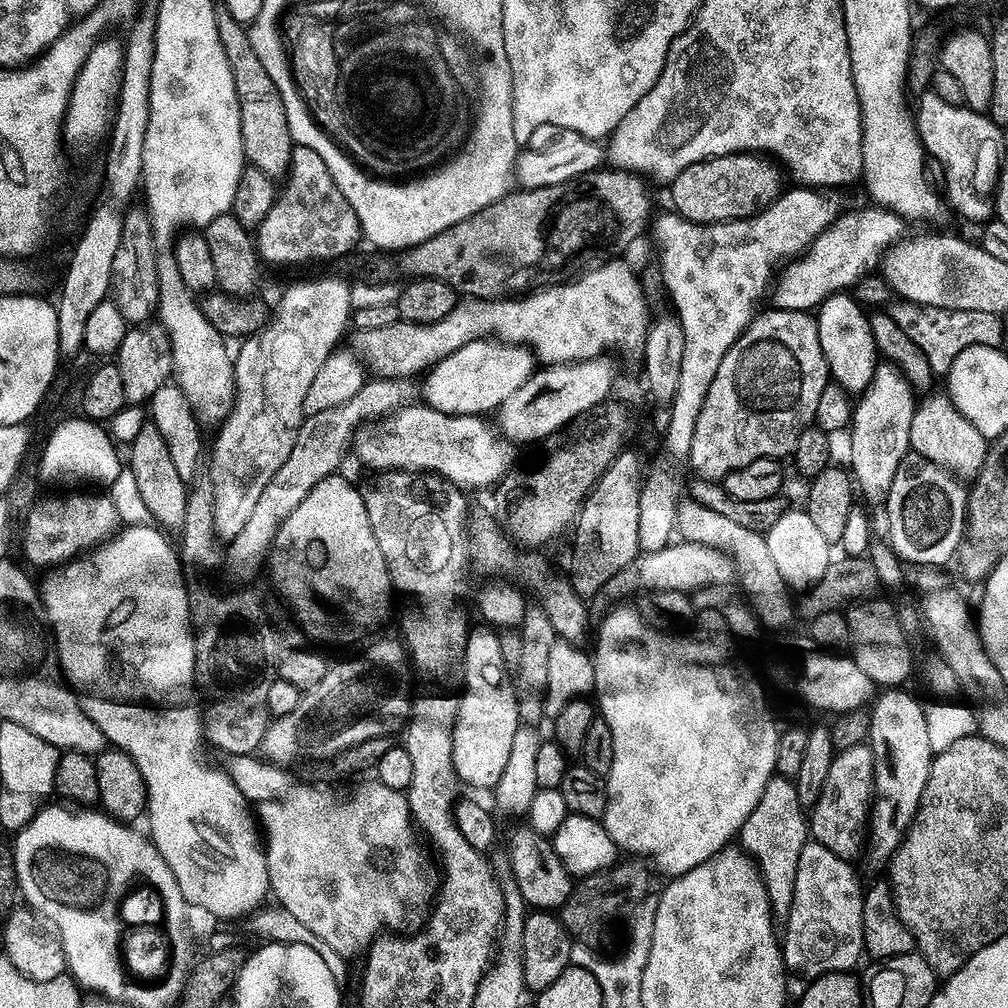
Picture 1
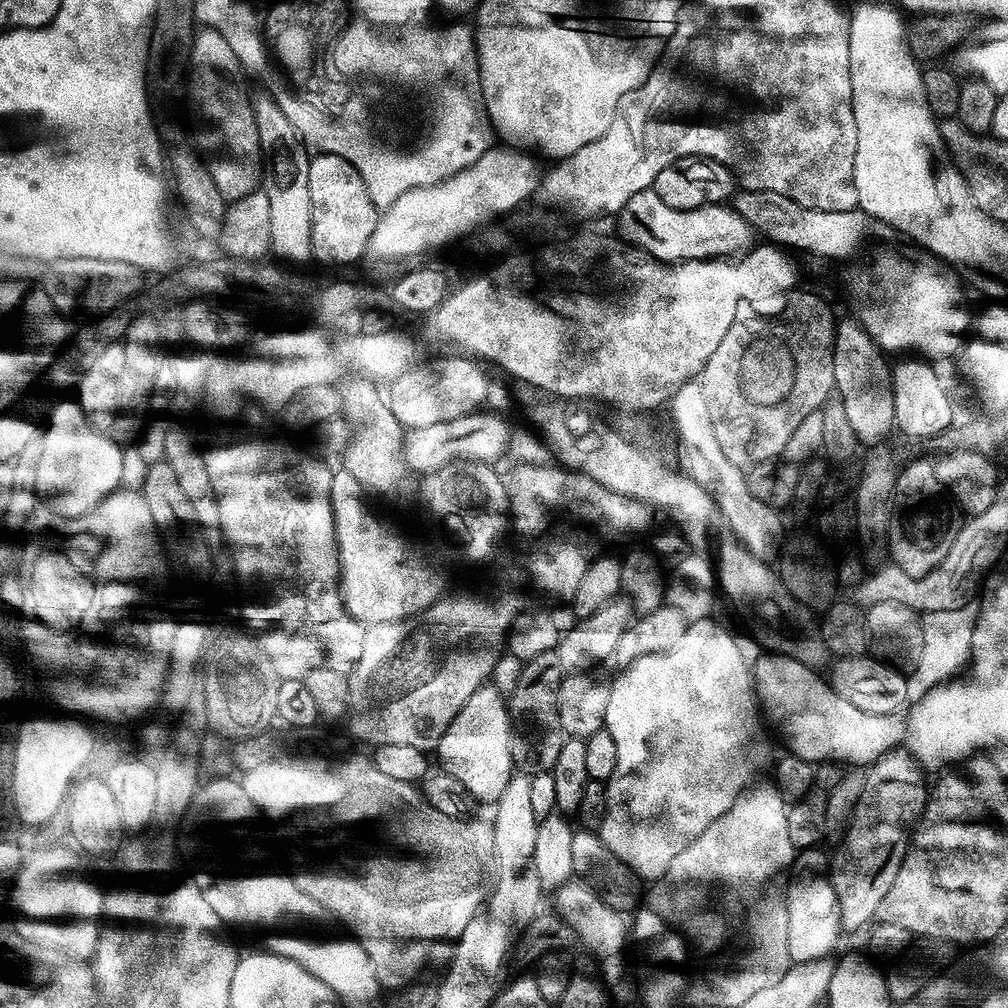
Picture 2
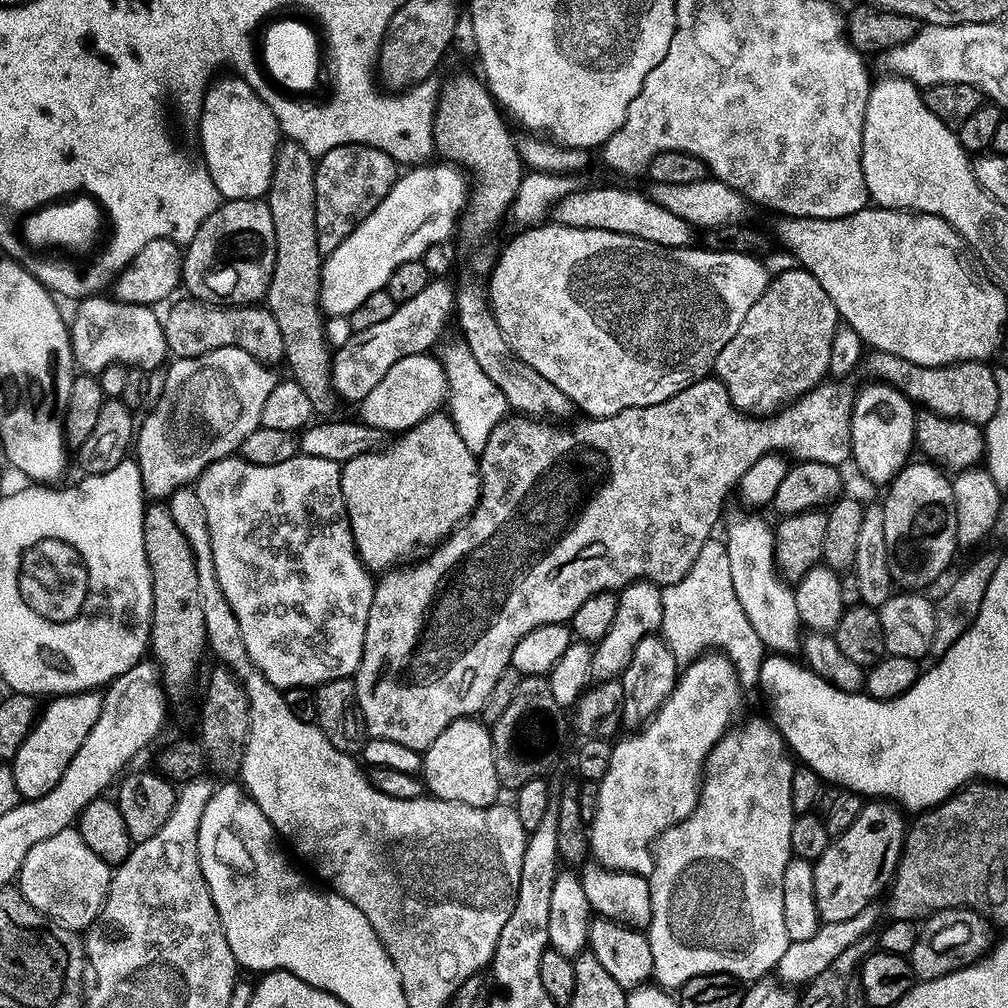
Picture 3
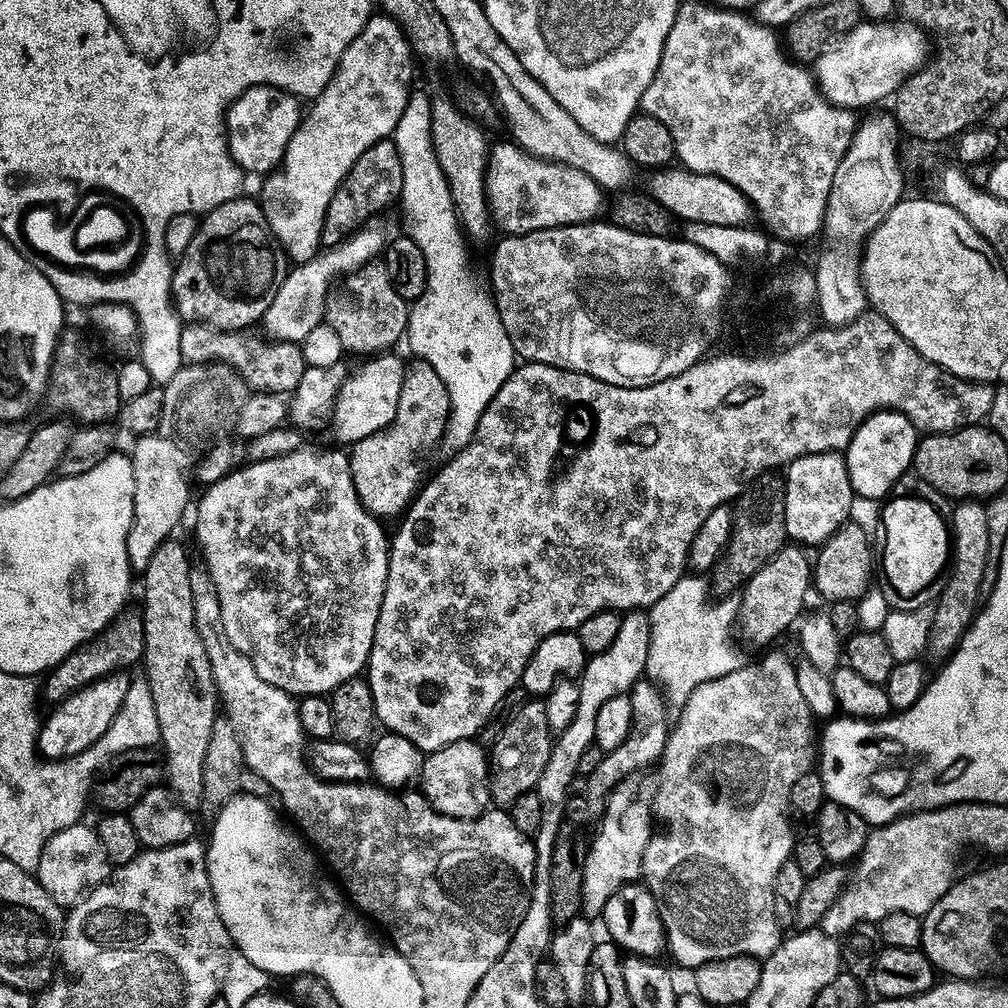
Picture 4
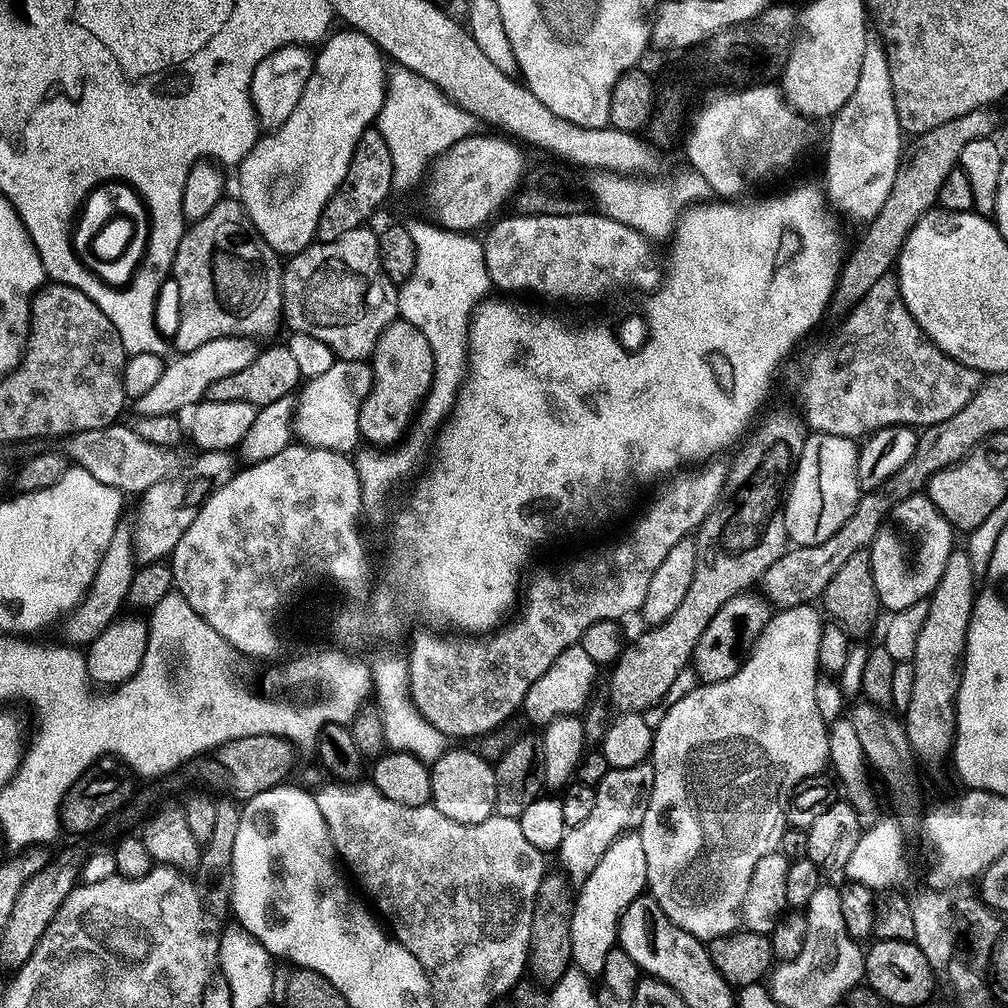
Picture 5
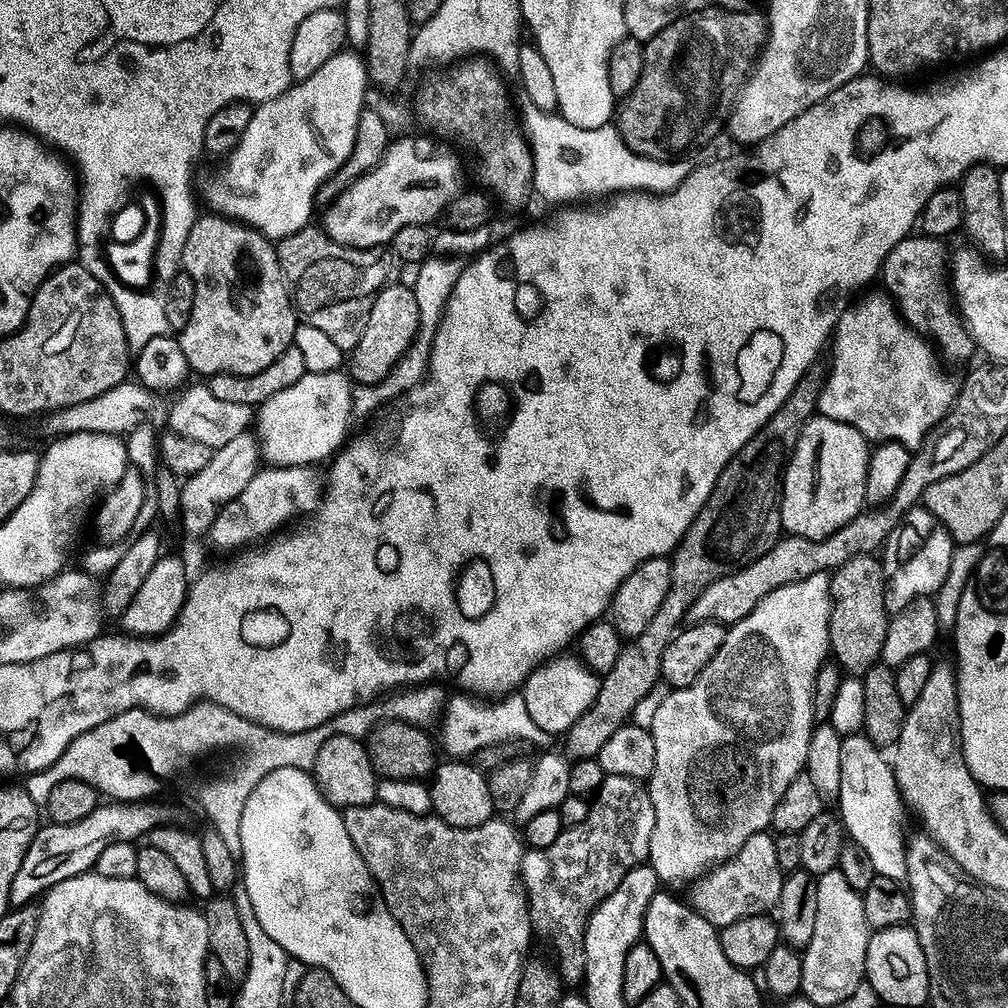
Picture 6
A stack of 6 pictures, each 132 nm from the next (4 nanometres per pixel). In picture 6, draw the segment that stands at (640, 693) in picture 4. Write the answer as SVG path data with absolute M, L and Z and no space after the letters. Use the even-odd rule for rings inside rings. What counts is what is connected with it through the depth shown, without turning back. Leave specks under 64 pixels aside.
M605 775L588 809L586 822L560 833L554 846L525 851L520 863L522 891L528 897L528 913L532 919L532 930L552 947L551 955L558 965L561 981L565 985L579 985L584 978L584 935L592 911L626 878L632 868L645 863L650 850L650 834L654 830L654 802L650 802L647 787L641 781L625 776Z

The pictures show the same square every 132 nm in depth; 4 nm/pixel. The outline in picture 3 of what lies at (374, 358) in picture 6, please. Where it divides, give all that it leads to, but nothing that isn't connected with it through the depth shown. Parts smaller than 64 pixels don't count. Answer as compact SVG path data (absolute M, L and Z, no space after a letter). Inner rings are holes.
M437 410L407 432L399 433L393 444L385 443L373 451L343 461L340 469L342 498L348 511L356 551L369 569L391 569L419 544L435 546L441 543L471 516L480 501L478 457L466 447L466 442L462 442L451 415L444 413L443 416L442 413Z

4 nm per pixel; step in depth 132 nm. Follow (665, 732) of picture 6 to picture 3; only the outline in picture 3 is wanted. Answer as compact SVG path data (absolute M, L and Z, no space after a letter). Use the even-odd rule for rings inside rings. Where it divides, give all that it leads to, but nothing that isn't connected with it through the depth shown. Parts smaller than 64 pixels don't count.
M767 719L764 720L748 720L741 728L733 727L724 733L724 737L712 747L712 752L704 761L696 809L690 815L681 818L672 827L661 832L654 845L655 860L650 869L650 879L648 880L652 920L648 923L646 935L650 942L650 954L652 955L652 976L655 983L665 990L679 990L690 978L709 976L715 972L725 972L727 976L735 976L741 982L756 982L767 977L764 975L768 971L771 973L779 962L779 958L786 953L789 939L786 934L784 907L782 906L782 882L784 881L784 871L792 856L790 826L794 819L794 813L790 802L790 786L792 785L794 760L775 724Z

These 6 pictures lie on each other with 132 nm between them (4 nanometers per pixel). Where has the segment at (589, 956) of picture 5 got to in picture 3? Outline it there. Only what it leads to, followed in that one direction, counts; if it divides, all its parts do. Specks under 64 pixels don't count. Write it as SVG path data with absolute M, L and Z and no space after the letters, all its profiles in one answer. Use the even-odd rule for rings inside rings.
M704 654L699 658L691 661L687 665L688 668L683 669L682 675L677 679L676 688L669 696L667 702L661 706L659 712L643 725L639 734L632 734L629 740L616 740L612 745L612 753L610 754L610 770L606 770L604 777L599 780L600 793L598 794L598 806L594 818L590 822L590 831L588 833L588 847L591 855L594 857L595 863L601 864L604 868L611 868L614 872L635 872L644 874L651 869L654 863L653 845L655 845L661 832L678 823L682 817L686 817L696 809L698 799L698 789L702 783L702 769L704 761L708 759L708 755L712 752L712 747L724 737L724 733L729 731L730 725L733 723L732 715L740 708L740 695L742 689L740 680L736 676L736 668L728 661L728 657L723 654Z

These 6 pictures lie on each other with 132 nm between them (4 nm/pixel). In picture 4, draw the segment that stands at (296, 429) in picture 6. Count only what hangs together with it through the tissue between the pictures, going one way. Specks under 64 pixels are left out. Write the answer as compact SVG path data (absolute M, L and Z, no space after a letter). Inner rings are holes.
M373 355L353 376L352 373L345 375L344 384L336 395L330 421L331 431L336 431L337 438L344 446L356 444L362 438L382 430L394 418L398 410L398 396L402 394L406 364L392 355Z

